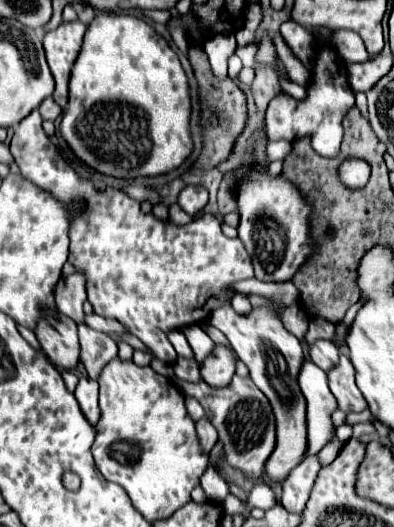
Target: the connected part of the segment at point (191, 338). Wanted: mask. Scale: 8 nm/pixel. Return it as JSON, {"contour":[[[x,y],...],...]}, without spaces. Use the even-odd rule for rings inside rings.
{"contour":[[[190,325],[190,327],[186,327],[182,333],[184,333],[186,339],[188,339],[188,345],[190,345],[192,353],[194,353],[194,359],[196,359],[198,363],[202,363],[202,361],[210,355],[210,351],[214,349],[212,339],[210,339],[210,337],[204,333],[204,329],[198,327],[198,325]]]}

